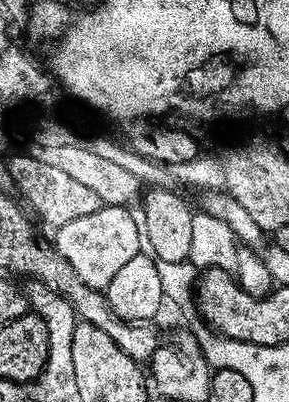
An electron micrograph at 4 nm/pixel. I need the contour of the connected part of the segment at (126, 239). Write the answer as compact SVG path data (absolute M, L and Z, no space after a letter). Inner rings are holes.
M103 206L96 214L88 214L84 218L75 218L65 226L53 229L52 243L55 250L72 266L72 270L80 276L90 288L104 290L112 278L130 259L140 254L138 247L143 247L144 236L132 220L130 208L126 206Z

